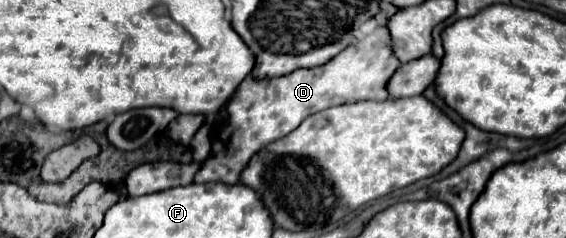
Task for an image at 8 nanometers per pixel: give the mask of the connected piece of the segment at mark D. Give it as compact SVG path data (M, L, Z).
M377 27L371 35L367 35L357 45L349 45L335 59L325 65L311 69L297 69L289 75L281 75L275 79L253 79L251 75L239 85L231 101L227 103L229 113L229 135L221 135L213 145L211 155L201 165L195 175L195 183L239 183L243 167L247 167L249 159L263 149L267 143L273 143L293 129L301 125L301 121L317 111L355 103L355 101L383 101L389 97L387 81L393 71L399 69L401 61L395 59L391 51L391 35L387 27Z

